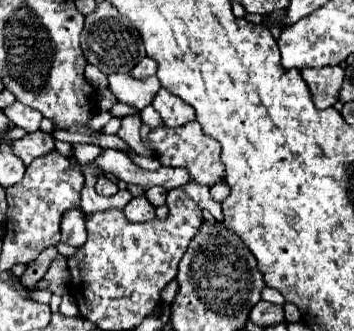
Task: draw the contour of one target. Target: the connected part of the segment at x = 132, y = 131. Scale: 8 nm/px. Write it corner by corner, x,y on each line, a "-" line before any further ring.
126,115
122,117
122,125
118,131
118,137
124,139
138,155
152,155
152,151
148,151
140,139
140,117
138,115

